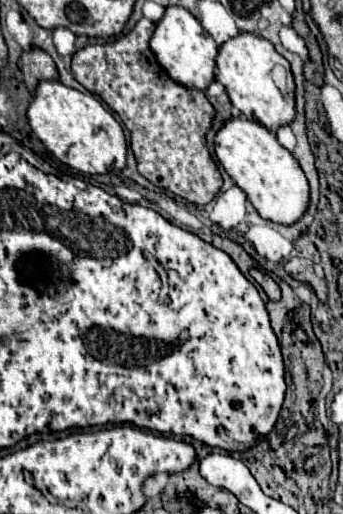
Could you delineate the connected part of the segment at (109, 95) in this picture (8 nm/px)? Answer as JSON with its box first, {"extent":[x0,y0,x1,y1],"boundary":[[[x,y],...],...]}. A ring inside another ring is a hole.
{"extent":[71,18,223,204],"boundary":[[[141,18],[131,32],[123,34],[121,38],[117,38],[113,42],[79,48],[73,54],[71,72],[81,86],[85,86],[89,92],[97,94],[113,112],[119,114],[121,122],[125,124],[125,128],[131,134],[131,150],[135,154],[141,176],[145,176],[157,188],[163,188],[165,192],[181,196],[189,202],[209,204],[223,184],[219,168],[213,162],[213,158],[205,146],[205,132],[211,128],[215,110],[201,90],[181,86],[181,84],[173,82],[173,78],[169,78],[169,74],[165,74],[165,68],[157,62],[155,54],[149,48],[149,38],[153,34],[153,28],[155,28],[155,24],[151,20]]]}

